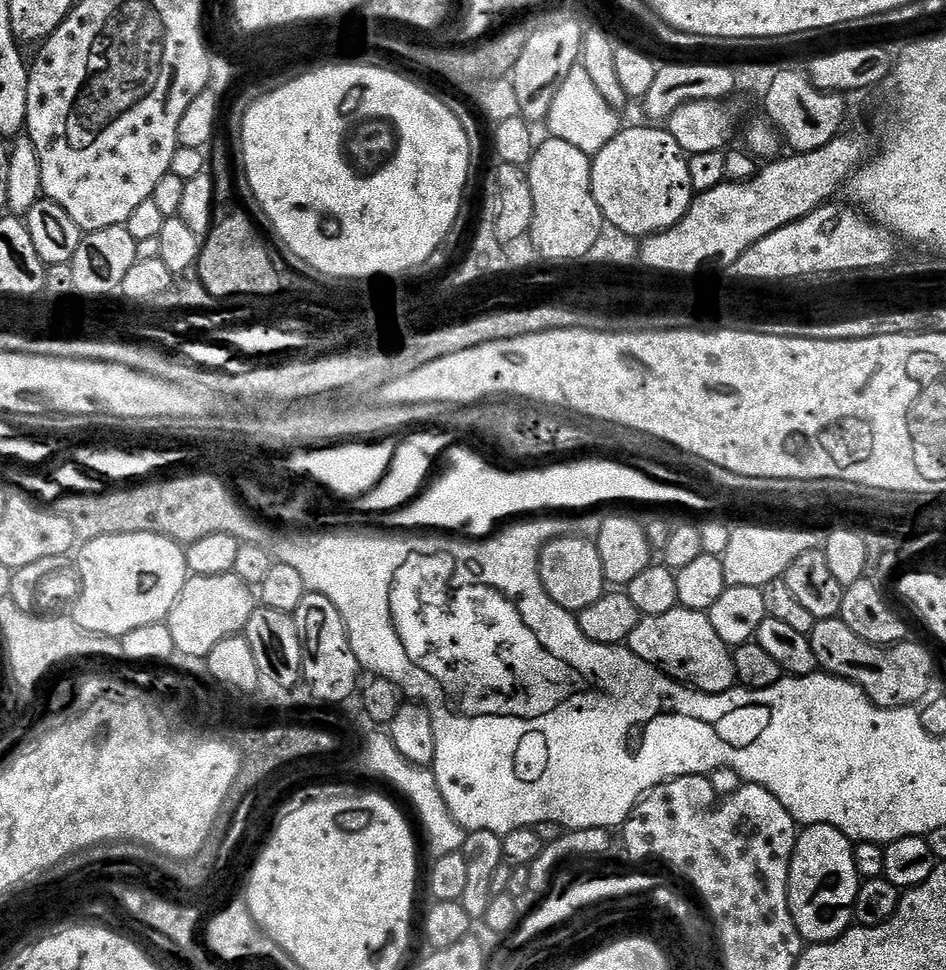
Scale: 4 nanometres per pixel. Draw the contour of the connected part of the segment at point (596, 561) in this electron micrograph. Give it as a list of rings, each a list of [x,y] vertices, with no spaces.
[[[557,536],[545,544],[540,551],[538,570],[544,593],[570,614],[579,614],[586,606],[594,606],[606,594],[602,560],[598,558],[595,543],[584,536]]]

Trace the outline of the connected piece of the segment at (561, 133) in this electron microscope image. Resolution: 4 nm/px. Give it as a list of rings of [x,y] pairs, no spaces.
[[[576,70],[558,90],[550,106],[550,114],[546,121],[547,135],[551,139],[569,144],[580,152],[595,154],[621,131],[622,123],[620,124],[616,116],[619,116],[617,109],[610,107],[606,98],[602,98],[602,94],[594,90],[594,82],[590,82],[583,70]]]

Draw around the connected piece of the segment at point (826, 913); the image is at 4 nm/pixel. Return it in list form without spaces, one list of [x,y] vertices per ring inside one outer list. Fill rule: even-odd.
[[[809,824],[797,835],[788,871],[788,897],[794,926],[798,926],[798,934],[809,945],[837,940],[843,932],[853,927],[861,881],[858,870],[854,866],[853,847],[853,841],[849,840],[846,834],[842,834],[842,830],[829,824]]]

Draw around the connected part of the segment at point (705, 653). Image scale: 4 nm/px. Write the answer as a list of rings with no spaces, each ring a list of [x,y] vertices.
[[[678,606],[666,614],[643,617],[628,636],[626,646],[638,654],[642,662],[665,672],[673,680],[696,682],[692,680],[712,679],[712,692],[726,692],[737,683],[732,652],[722,638],[718,638],[714,626],[710,626],[707,612]]]

